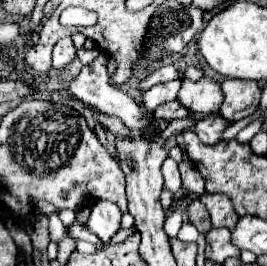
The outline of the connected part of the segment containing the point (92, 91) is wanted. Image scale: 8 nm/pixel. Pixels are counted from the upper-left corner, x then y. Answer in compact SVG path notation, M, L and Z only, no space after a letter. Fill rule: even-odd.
M99 53L99 57L97 57L93 63L85 65L85 67L81 69L81 73L69 83L69 93L71 93L73 97L77 97L79 101L83 101L85 105L91 105L91 107L99 109L99 111L105 113L105 115L119 117L121 123L123 123L127 129L131 129L131 131L137 133L137 131L145 129L145 125L149 125L149 117L151 117L151 115L145 113L145 109L141 109L141 105L137 105L127 93L123 93L121 89L117 89L117 87L113 87L113 85L109 83L107 61L109 61L109 57L107 57L105 53Z

